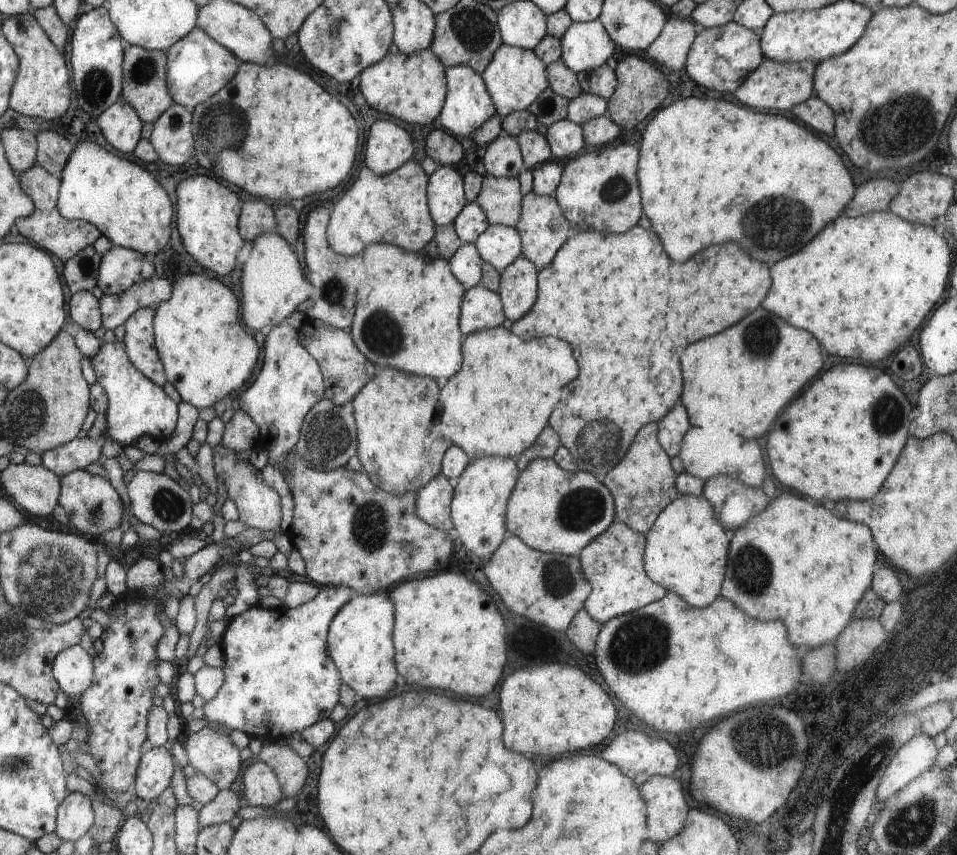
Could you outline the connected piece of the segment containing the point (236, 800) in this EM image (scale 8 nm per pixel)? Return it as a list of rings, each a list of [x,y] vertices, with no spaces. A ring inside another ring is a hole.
[[[231,788],[222,789],[211,803],[205,804],[199,811],[201,830],[210,825],[230,821],[240,808],[240,793],[234,792]]]

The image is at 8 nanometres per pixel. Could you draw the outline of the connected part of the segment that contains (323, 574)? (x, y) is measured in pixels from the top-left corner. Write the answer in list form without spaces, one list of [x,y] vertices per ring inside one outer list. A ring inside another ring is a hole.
[[[295,448],[289,452],[283,468],[287,469],[287,475],[283,477],[285,478],[286,484],[288,484],[288,488],[291,490],[295,504],[292,522],[284,534],[292,541],[292,544],[298,549],[298,552],[302,554],[302,558],[305,558],[307,576],[314,584],[327,587],[344,585],[350,587],[355,594],[374,594],[380,593],[380,590],[390,588],[390,586],[394,586],[394,584],[398,584],[398,582],[402,582],[406,578],[410,578],[410,576],[426,574],[426,572],[436,572],[436,570],[442,571],[442,568],[448,564],[450,554],[452,554],[452,540],[448,538],[447,532],[442,532],[442,529],[437,529],[426,524],[426,522],[416,516],[415,504],[416,497],[418,496],[416,491],[399,495],[392,494],[390,491],[378,487],[364,470],[352,471],[347,465],[342,465],[337,469],[327,471],[313,469]]]

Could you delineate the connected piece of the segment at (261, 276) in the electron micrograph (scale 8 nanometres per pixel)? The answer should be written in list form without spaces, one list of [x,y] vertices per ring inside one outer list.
[[[268,231],[253,240],[250,256],[242,269],[242,320],[251,331],[268,331],[283,324],[310,296],[308,280],[294,247],[279,234]]]

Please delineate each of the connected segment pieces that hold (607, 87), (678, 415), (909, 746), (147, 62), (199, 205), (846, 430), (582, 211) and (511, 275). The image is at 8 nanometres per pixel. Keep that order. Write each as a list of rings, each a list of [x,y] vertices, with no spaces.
[[[612,60],[585,73],[578,73],[577,77],[584,93],[600,95],[608,100],[617,90],[617,73],[612,68]]]
[[[682,404],[674,406],[660,422],[657,434],[658,442],[671,457],[679,456],[684,435],[690,430],[691,423]]]
[[[921,732],[911,738],[885,768],[875,792],[876,800],[890,801],[893,794],[914,780],[914,777],[920,776],[920,773],[936,765],[938,751],[933,737],[925,733]]]
[[[129,45],[129,48],[124,50],[122,70],[124,70],[123,98],[134,106],[143,122],[153,124],[166,109],[174,104],[168,87],[168,55],[165,51]]]
[[[192,176],[176,188],[178,212],[176,230],[180,234],[186,252],[214,274],[230,274],[236,266],[236,252],[242,248],[242,236],[238,230],[240,198],[230,192],[222,182],[212,176]]]
[[[836,364],[819,374],[770,430],[766,440],[770,470],[782,486],[816,500],[874,498],[908,440],[910,412],[912,404],[886,372]]]
[[[616,144],[616,146],[603,147],[602,150],[592,150],[584,152],[579,156],[572,157],[563,169],[561,182],[557,186],[553,197],[561,205],[561,210],[572,224],[572,229],[576,231],[602,230],[608,234],[620,234],[638,224],[642,216],[642,206],[640,206],[640,190],[638,190],[638,177],[636,176],[639,165],[638,148],[632,144]]]
[[[522,255],[500,273],[497,293],[504,303],[506,318],[513,323],[536,304],[540,269]]]

